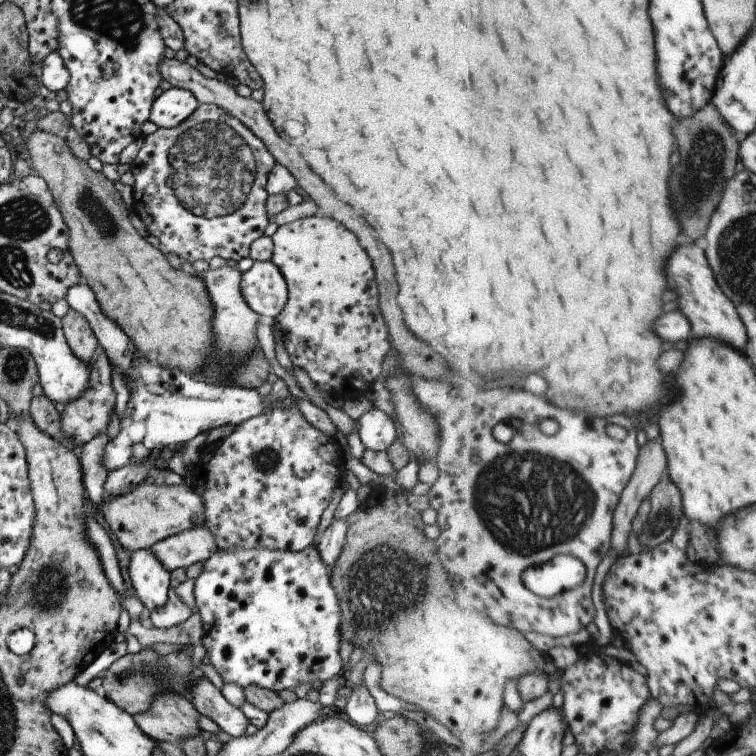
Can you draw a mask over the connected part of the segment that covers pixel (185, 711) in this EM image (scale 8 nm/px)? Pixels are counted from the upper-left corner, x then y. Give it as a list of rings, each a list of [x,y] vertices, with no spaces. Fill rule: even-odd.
[[[179,691],[155,694],[145,712],[132,714],[133,722],[150,739],[178,744],[181,738],[191,738],[201,730],[197,727],[200,714],[190,700]]]

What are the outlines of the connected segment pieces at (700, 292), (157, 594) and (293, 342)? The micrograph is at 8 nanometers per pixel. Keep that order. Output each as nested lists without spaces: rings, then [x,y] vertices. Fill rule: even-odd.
[[[691,244],[691,246],[681,246],[673,254],[673,258],[667,266],[667,280],[669,280],[671,288],[677,288],[678,309],[691,322],[690,339],[715,338],[715,340],[727,342],[727,344],[735,346],[737,350],[745,352],[750,341],[747,325],[741,320],[738,307],[719,286],[717,275],[707,260],[706,250],[702,250],[697,244]]]
[[[150,548],[131,552],[128,575],[138,604],[149,611],[165,604],[170,571],[153,556]]]
[[[315,214],[303,217],[278,226],[270,237],[272,240],[272,255],[270,261],[279,269],[283,280],[285,280],[287,286],[287,302],[285,302],[283,310],[281,310],[273,320],[268,322],[272,323],[274,321],[277,330],[281,330],[281,342],[283,342],[285,352],[289,354],[291,364],[295,366],[295,368],[301,368],[317,389],[323,390],[323,392],[327,392],[327,394],[331,394],[333,397],[345,400],[347,398],[356,397],[357,395],[363,395],[369,389],[372,382],[380,378],[382,360],[391,352],[386,324],[383,320],[380,308],[378,307],[378,290],[376,289],[371,260],[367,258],[367,254],[363,252],[363,248],[357,244],[355,236],[353,236],[351,232],[347,232],[346,228],[343,228],[337,220],[333,220],[331,217]]]

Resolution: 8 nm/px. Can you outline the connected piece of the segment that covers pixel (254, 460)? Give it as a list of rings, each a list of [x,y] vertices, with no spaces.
[[[273,408],[234,426],[229,436],[219,440],[209,453],[200,453],[199,461],[191,472],[191,488],[203,501],[203,520],[219,550],[288,550],[297,552],[315,542],[321,513],[333,488],[344,477],[343,454],[337,450],[334,435],[329,436],[311,426],[297,408]]]

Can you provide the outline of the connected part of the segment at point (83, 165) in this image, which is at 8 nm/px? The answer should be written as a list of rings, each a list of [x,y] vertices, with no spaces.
[[[33,130],[26,140],[24,153],[30,162],[32,172],[41,176],[47,185],[57,210],[67,227],[67,244],[81,279],[91,288],[101,314],[117,324],[135,350],[145,360],[155,360],[161,368],[179,370],[196,377],[197,372],[207,364],[213,350],[211,316],[213,307],[201,276],[191,276],[182,270],[169,266],[164,254],[153,247],[129,222],[129,213],[113,182],[101,172],[89,168],[86,161],[75,158],[69,150],[64,136]]]

